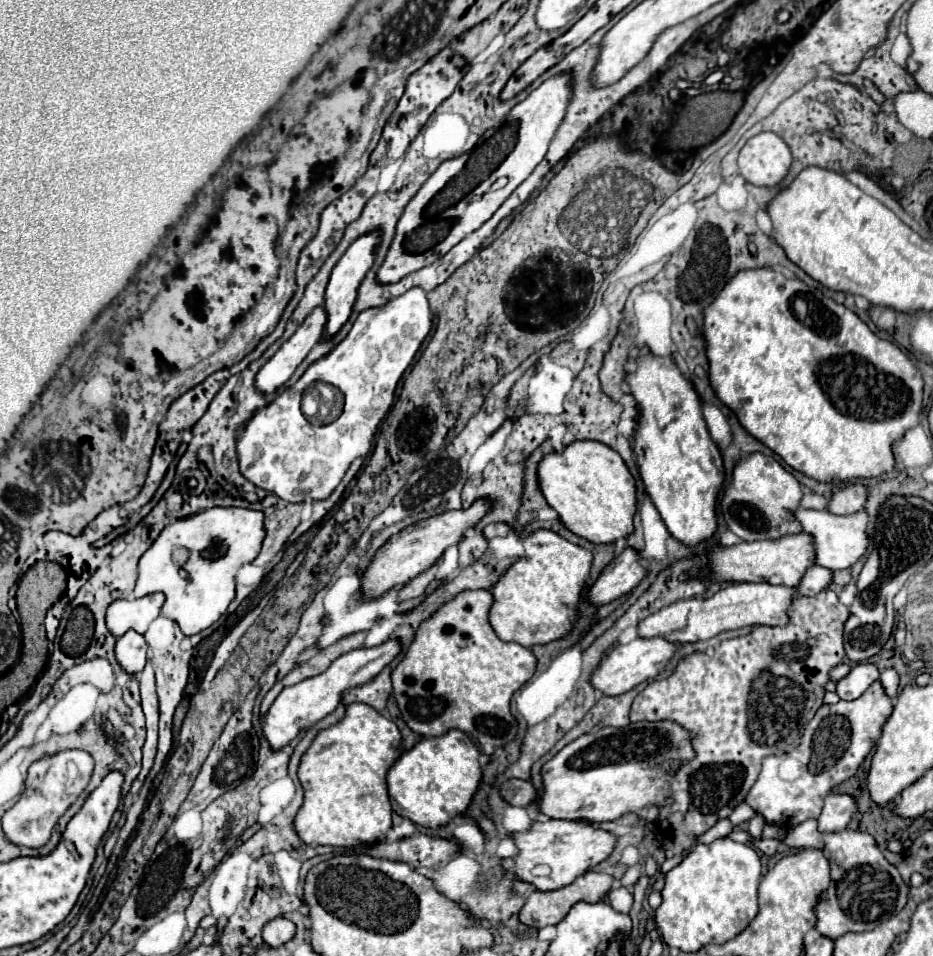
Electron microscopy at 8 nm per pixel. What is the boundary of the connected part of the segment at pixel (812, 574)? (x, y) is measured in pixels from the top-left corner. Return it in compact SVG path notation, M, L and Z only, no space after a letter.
M812 565L806 575L802 577L800 585L798 585L798 593L800 595L818 595L820 591L828 589L832 583L832 571L820 565Z

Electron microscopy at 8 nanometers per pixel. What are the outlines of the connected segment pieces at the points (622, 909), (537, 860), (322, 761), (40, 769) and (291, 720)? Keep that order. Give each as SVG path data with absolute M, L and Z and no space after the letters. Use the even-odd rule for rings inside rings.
M626 887L610 889L608 899L612 901L612 907L614 907L614 910L619 913L628 913L628 911L630 911L630 905L632 905L632 893L630 893Z
M548 819L548 821L536 821L528 831L524 833L514 833L512 835L514 843L518 845L518 857L514 859L514 867L512 867L512 873L522 879L522 881L528 881L528 883L534 883L540 891L554 891L554 889L560 889L560 887L566 887L570 885L576 877L580 877L582 873L586 873L590 867L602 863L616 847L616 835L598 827L596 823L584 823L582 819L574 819L574 821L568 821L568 819ZM538 865L548 865L550 871L546 875L536 875L536 867Z
M352 703L340 723L320 731L298 767L304 803L294 825L300 839L306 845L332 847L358 847L384 841L392 827L386 773L402 755L400 747L402 735L396 723L366 703Z
M62 751L32 763L28 769L26 789L20 801L12 809L8 809L2 817L2 829L6 839L18 847L32 847L32 849L44 847L58 819L86 789L92 775L92 767L94 759L86 751Z
M392 637L386 643L372 647L372 649L360 647L360 649L354 649L354 651L340 655L324 673L320 673L312 679L304 679L292 687L286 687L278 695L278 699L272 703L268 715L264 717L264 735L266 735L268 743L272 745L272 749L282 749L294 737L298 737L298 733L304 727L330 715L338 707L338 703L342 701L342 693L346 689L360 687L360 685L368 683L370 679L374 679L400 653L400 649L402 647L400 647L400 641L396 637Z

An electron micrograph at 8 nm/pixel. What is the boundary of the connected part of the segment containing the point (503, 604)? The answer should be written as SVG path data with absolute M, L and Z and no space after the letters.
M538 529L526 537L524 549L524 557L492 587L494 605L490 609L490 625L502 641L514 641L530 649L570 635L578 619L582 589L590 575L592 553L546 529Z

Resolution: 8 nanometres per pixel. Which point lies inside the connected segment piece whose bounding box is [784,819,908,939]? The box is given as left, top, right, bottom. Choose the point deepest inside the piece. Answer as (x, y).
(866, 890)

